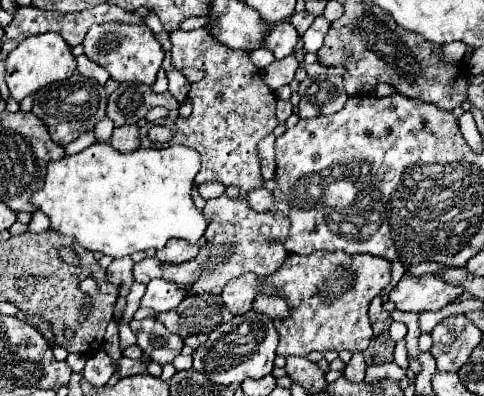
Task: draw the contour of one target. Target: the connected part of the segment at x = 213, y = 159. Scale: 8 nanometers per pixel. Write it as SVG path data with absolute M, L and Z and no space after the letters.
M204 27L194 31L172 31L170 41L172 65L176 69L186 67L186 61L182 61L186 45L186 53L196 53L192 57L192 67L204 71L204 79L194 83L188 93L192 101L192 115L188 119L156 121L174 131L172 143L196 149L202 155L202 169L198 171L194 183L202 185L208 181L218 181L224 187L234 185L244 193L264 187L258 143L278 125L276 95L262 81L262 75L252 63L250 53L234 51L222 45Z

